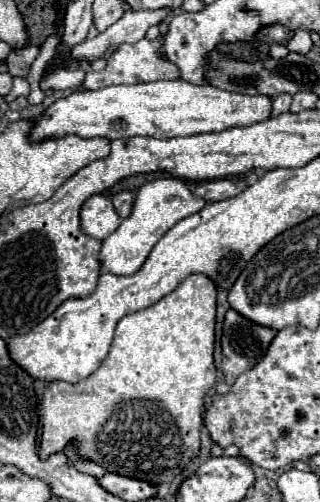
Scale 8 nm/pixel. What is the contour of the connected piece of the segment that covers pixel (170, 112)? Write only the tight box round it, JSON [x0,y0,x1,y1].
[31,80,271,140]

